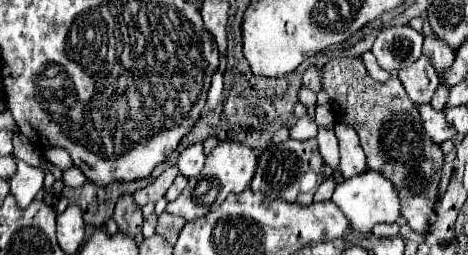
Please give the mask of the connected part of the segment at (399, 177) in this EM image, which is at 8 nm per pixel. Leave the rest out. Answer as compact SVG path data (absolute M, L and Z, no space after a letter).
M333 58L323 68L323 90L331 96L335 122L349 122L357 130L367 166L389 178L401 192L401 216L413 230L425 234L439 194L443 152L425 134L419 108L409 100L401 80L375 82L361 58Z

